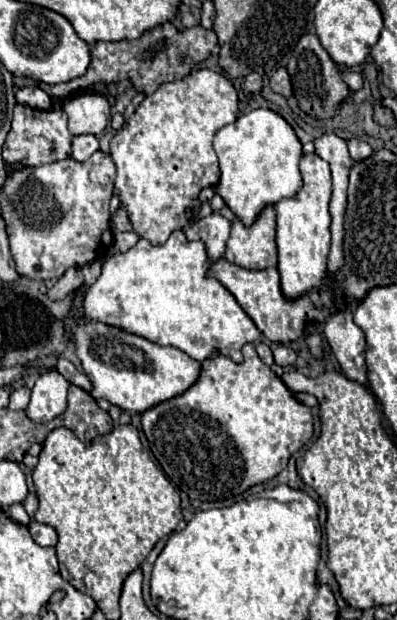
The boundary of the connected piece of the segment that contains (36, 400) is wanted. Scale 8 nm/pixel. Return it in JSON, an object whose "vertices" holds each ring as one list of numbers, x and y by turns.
{"vertices":[[46,370,36,380,30,402,26,406,26,416,32,422,50,422,54,416,62,414,66,410,66,394,68,394,68,382,58,370]]}

